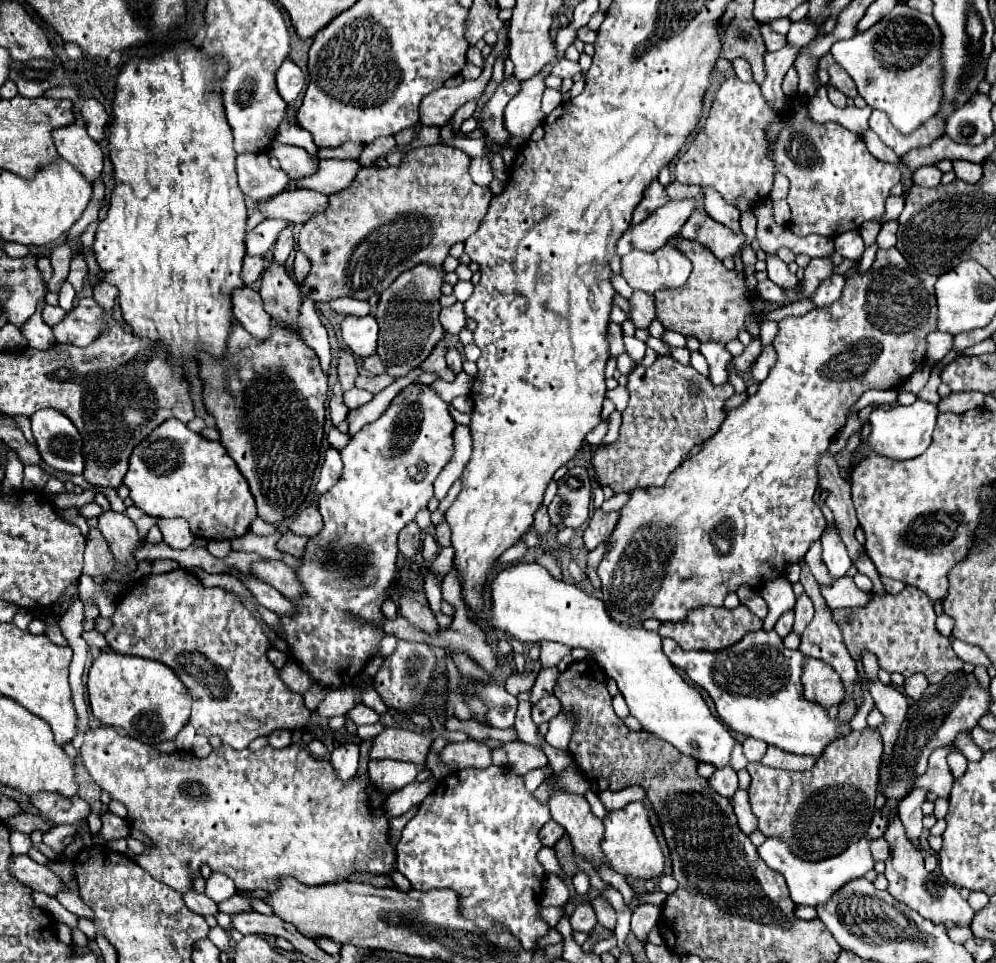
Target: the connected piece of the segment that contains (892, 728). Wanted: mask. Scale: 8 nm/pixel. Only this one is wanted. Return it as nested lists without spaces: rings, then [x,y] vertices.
[[[872,681],[870,685],[870,695],[874,699],[876,709],[884,715],[884,725],[878,727],[882,741],[884,741],[884,759],[890,757],[894,741],[898,737],[898,729],[906,717],[908,711],[908,697],[900,693],[892,685],[884,685],[880,681]]]

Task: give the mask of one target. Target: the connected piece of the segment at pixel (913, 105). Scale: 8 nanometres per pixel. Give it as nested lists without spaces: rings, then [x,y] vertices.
[[[898,3],[882,21],[878,21],[874,27],[870,27],[864,33],[856,33],[852,39],[836,41],[830,49],[834,59],[848,71],[848,75],[854,79],[860,97],[872,107],[884,111],[892,125],[900,133],[912,133],[918,129],[924,121],[934,117],[940,109],[942,101],[942,31],[938,29],[938,23],[934,23],[932,15],[918,13],[910,9],[906,3]]]

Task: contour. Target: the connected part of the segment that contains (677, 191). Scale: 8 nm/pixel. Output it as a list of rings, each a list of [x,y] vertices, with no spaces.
[[[674,181],[674,183],[670,183],[670,185],[666,187],[666,191],[668,191],[668,195],[670,195],[672,201],[688,199],[688,197],[698,197],[698,209],[704,209],[704,207],[702,207],[704,193],[702,193],[702,189],[700,189],[698,185],[682,185],[682,183]]]

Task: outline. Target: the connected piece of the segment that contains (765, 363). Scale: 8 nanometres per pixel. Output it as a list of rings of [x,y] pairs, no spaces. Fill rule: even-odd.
[[[768,345],[768,347],[760,353],[760,357],[754,361],[754,365],[752,365],[752,377],[754,377],[756,381],[764,381],[764,379],[768,377],[768,371],[772,369],[774,361],[776,361],[776,351],[774,351],[772,345]]]

